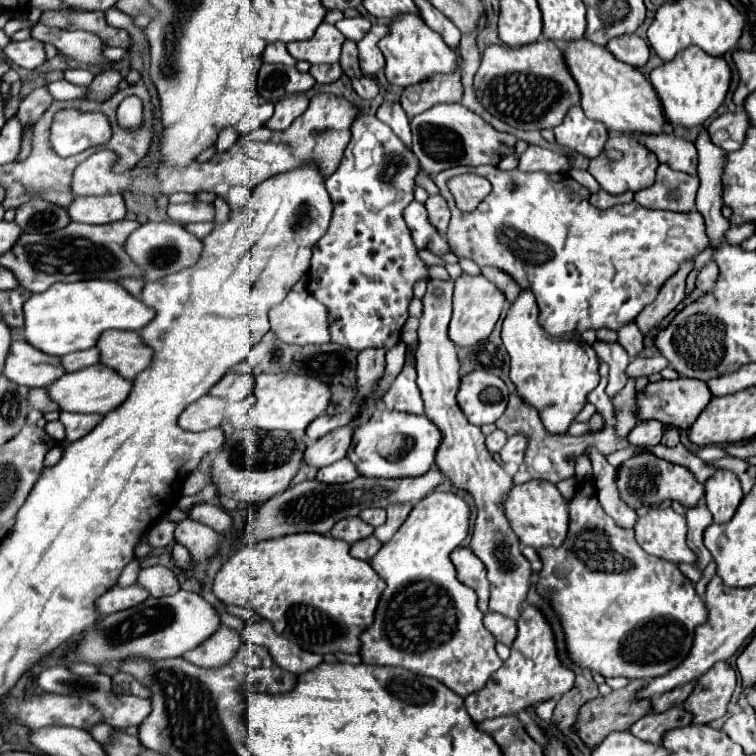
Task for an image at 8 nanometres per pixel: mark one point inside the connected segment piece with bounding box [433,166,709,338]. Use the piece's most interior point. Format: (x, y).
(588, 268)

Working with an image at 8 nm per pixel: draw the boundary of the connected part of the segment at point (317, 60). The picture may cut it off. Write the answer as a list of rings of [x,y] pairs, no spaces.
[[[321,24],[313,38],[307,42],[291,42],[287,44],[287,50],[295,60],[305,60],[309,64],[335,64],[339,62],[343,42],[345,36],[335,26]]]

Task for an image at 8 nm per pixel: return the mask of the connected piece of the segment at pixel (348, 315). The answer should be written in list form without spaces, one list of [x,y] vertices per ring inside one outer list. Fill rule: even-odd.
[[[365,114],[365,116],[357,118],[355,124],[353,124],[353,128],[351,128],[351,132],[353,132],[353,138],[351,138],[351,142],[349,142],[349,146],[347,146],[347,150],[345,150],[345,156],[343,156],[343,160],[341,160],[341,164],[339,164],[339,170],[337,170],[331,178],[327,178],[327,182],[325,182],[325,188],[327,188],[331,200],[333,200],[333,216],[331,216],[331,224],[329,224],[325,236],[315,244],[313,258],[311,258],[311,268],[309,268],[309,272],[307,272],[307,290],[309,290],[321,304],[325,304],[325,306],[329,308],[331,342],[341,344],[341,346],[347,346],[347,348],[359,352],[359,350],[365,350],[365,348],[371,348],[371,346],[373,346],[373,348],[391,348],[391,346],[397,344],[397,340],[399,340],[399,336],[401,336],[401,328],[403,328],[403,324],[405,324],[405,320],[407,320],[407,306],[409,306],[409,302],[411,302],[411,298],[413,298],[413,284],[415,284],[419,278],[425,278],[425,276],[427,276],[427,266],[425,266],[425,262],[419,258],[417,248],[415,248],[415,244],[411,242],[411,234],[409,234],[409,230],[407,230],[407,226],[405,226],[405,222],[403,222],[403,210],[405,210],[407,202],[413,200],[415,174],[419,172],[419,160],[417,160],[415,154],[393,134],[393,130],[391,130],[387,124],[379,122],[379,120],[377,120],[375,116],[371,116],[371,114]],[[361,132],[373,132],[373,134],[377,136],[377,146],[379,146],[379,148],[373,150],[373,160],[375,160],[375,162],[373,162],[373,166],[369,166],[367,170],[355,170],[353,154],[351,154],[355,142],[361,138]]]

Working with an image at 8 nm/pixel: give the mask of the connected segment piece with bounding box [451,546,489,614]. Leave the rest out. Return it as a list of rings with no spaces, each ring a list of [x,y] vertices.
[[[459,546],[451,552],[451,562],[457,568],[457,578],[465,586],[473,588],[481,602],[481,612],[487,614],[489,604],[489,582],[487,582],[487,570],[485,564],[465,546]]]

